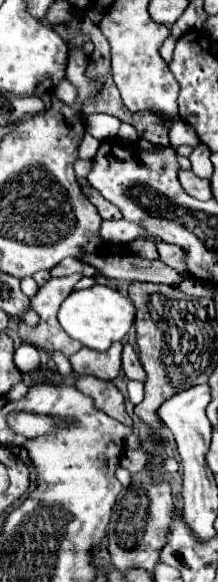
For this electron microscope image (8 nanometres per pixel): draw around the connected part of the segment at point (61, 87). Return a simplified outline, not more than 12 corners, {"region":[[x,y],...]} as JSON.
{"region":[[67,80],[53,88],[63,102],[75,102],[77,90]]}

